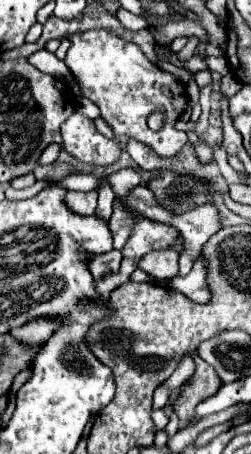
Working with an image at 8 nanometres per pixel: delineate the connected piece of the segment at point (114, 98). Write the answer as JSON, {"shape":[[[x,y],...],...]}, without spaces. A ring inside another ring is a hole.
{"shape":[[[103,28],[73,34],[69,40],[71,48],[63,62],[75,76],[81,96],[89,98],[101,110],[101,118],[107,122],[115,136],[133,136],[161,156],[173,156],[187,144],[185,132],[175,128],[175,122],[189,104],[187,88],[181,80],[151,64],[137,44],[125,42]],[[157,108],[161,108],[167,118],[159,132],[151,132],[147,128],[147,116]]]}

